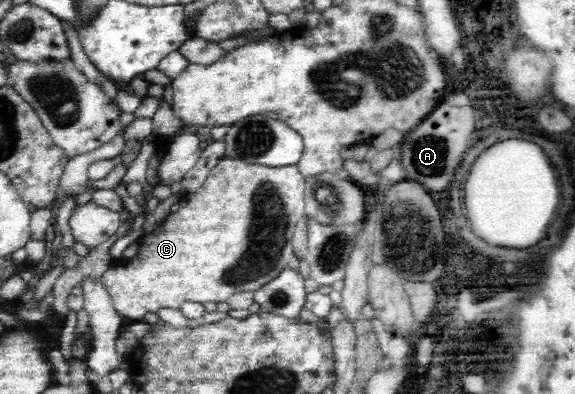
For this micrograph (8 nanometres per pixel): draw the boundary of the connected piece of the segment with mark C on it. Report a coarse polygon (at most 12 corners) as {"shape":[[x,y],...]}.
{"shape":[[223,158],[101,276],[128,322],[254,292],[306,217],[297,165]]}

